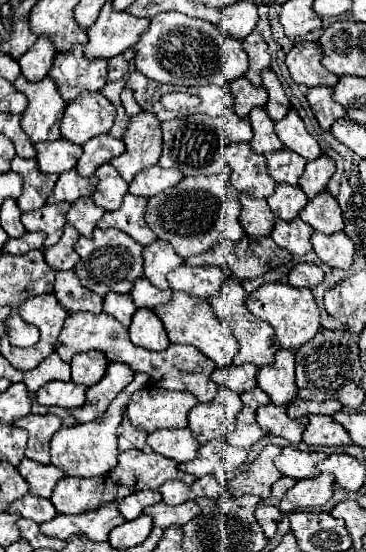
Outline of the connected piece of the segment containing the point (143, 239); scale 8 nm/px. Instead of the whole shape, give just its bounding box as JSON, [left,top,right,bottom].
[98,194,156,246]

